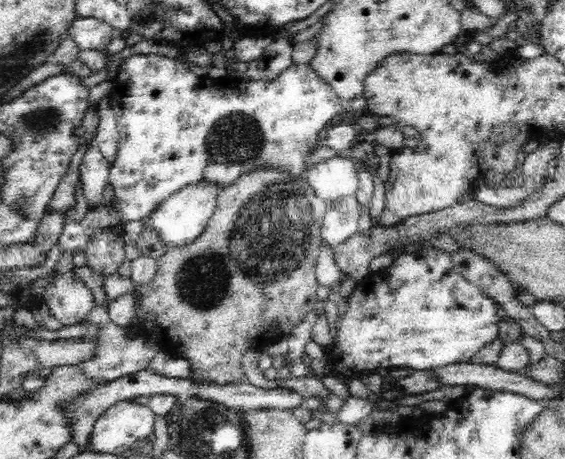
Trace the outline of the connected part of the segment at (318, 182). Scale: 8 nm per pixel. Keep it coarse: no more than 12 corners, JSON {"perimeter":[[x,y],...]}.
{"perimeter":[[336,155],[307,172],[328,206],[360,187],[358,166]]}

